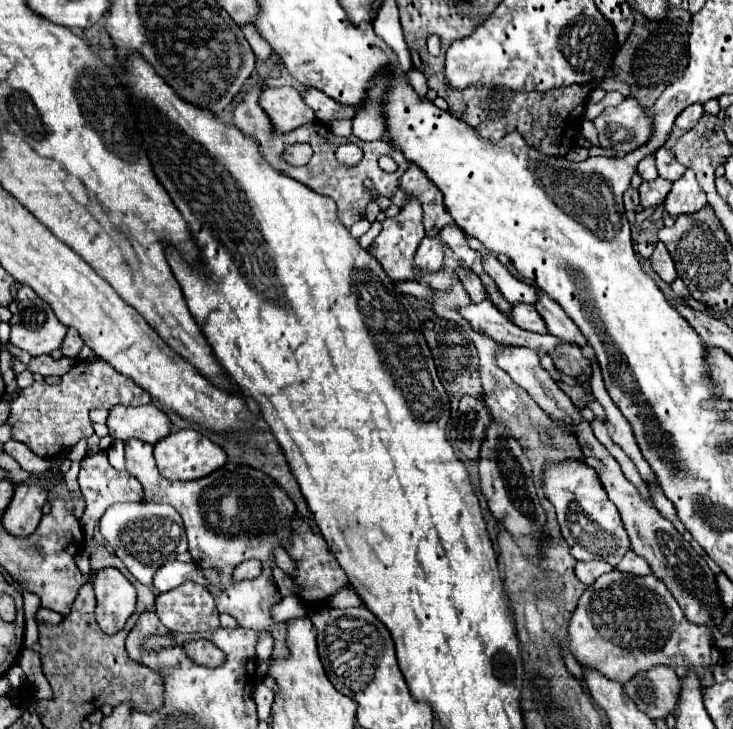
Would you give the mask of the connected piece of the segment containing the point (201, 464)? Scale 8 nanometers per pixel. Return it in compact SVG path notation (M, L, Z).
M183 428L173 430L169 436L155 444L155 460L161 476L167 480L197 480L219 470L227 462L227 454L223 452L223 448L207 440L207 436L203 436L201 432L193 428Z

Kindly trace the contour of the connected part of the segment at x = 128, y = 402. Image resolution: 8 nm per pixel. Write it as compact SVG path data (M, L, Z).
M1 348L1 372L9 394L15 394L11 404L11 414L7 418L7 424L11 426L13 440L25 444L31 452L35 452L41 458L57 458L59 454L65 454L71 450L81 438L89 438L93 434L93 426L89 420L91 408L113 408L117 404L123 406L141 406L149 404L151 396L141 390L137 384L133 384L131 378L119 374L109 362L97 358L93 362L79 360L63 378L59 384L47 384L47 382L33 382L29 388L19 388L15 382L13 372L13 358L7 354L5 348Z

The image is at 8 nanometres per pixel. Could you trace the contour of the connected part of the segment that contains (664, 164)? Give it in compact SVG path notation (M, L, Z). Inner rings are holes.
M665 146L657 150L657 170L659 170L659 176L665 178L665 180L677 180L685 174L685 166L677 162L677 158L673 156L673 152L669 152Z

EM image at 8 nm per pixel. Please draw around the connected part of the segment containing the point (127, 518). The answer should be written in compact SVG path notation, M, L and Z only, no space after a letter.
M117 502L105 510L99 520L99 530L105 542L113 548L129 572L145 586L151 586L151 576L157 568L169 560L175 560L177 554L187 552L187 536L183 520L175 508L169 504L153 502Z

